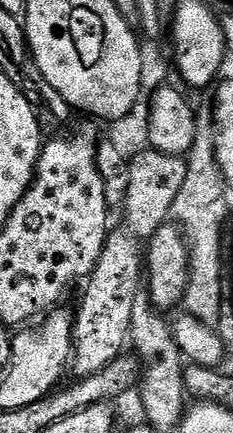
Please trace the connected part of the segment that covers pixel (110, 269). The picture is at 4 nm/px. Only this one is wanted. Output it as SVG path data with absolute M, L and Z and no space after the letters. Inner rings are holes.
M146 149L139 156L130 160L128 195L121 208L123 228L112 230L107 236L107 244L103 247L101 257L97 261L94 271L86 280L87 292L83 295L83 304L79 307L79 315L73 319L73 358L69 364L72 372L78 378L84 379L109 365L119 355L124 354L131 334L133 321L133 301L141 292L141 278L145 267L145 243L150 241L158 227L164 226L171 219L171 206L181 192L185 182L187 160L181 155L170 155L164 151Z

